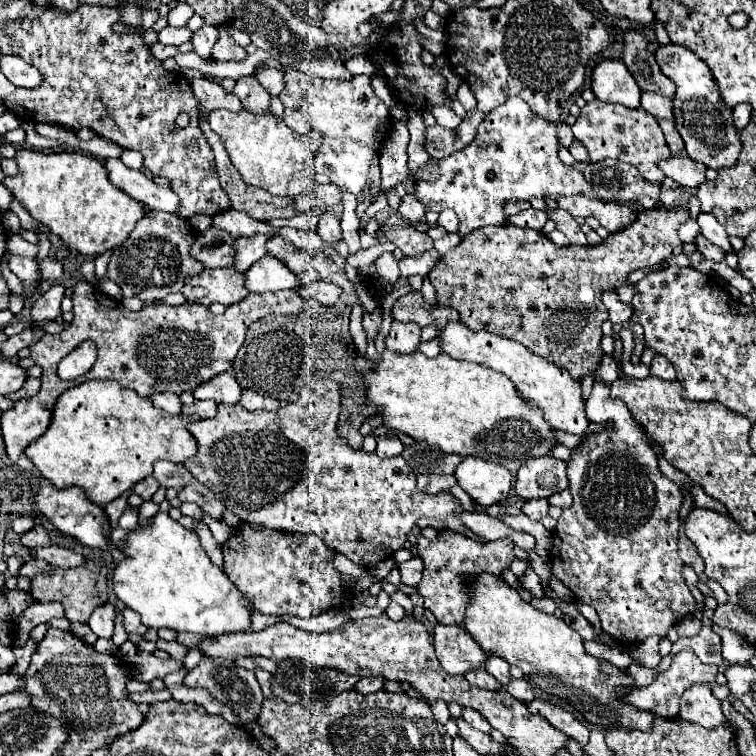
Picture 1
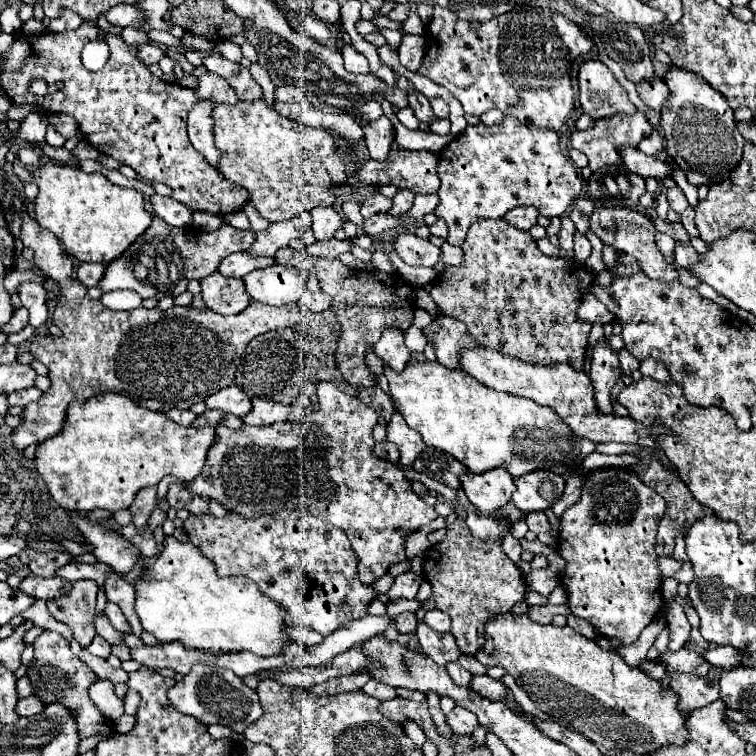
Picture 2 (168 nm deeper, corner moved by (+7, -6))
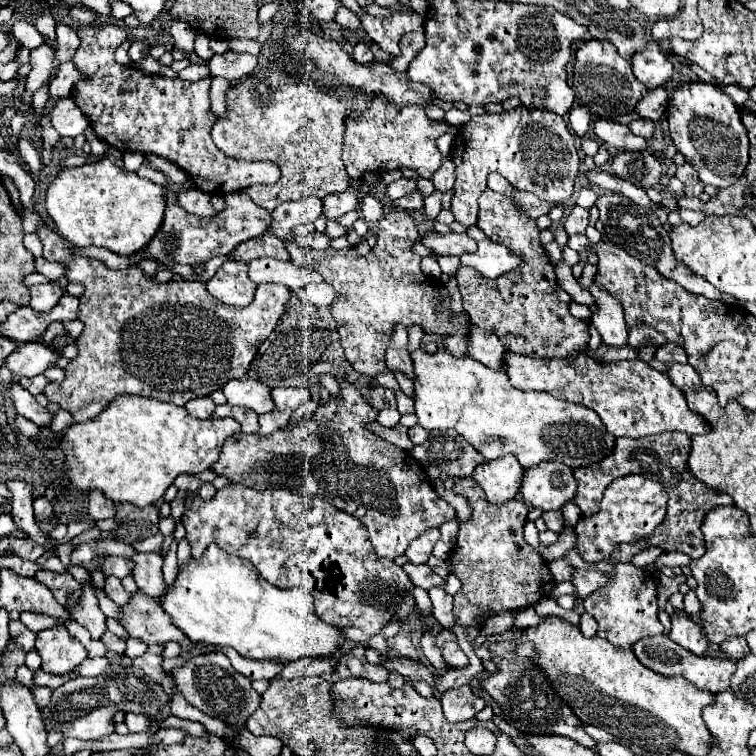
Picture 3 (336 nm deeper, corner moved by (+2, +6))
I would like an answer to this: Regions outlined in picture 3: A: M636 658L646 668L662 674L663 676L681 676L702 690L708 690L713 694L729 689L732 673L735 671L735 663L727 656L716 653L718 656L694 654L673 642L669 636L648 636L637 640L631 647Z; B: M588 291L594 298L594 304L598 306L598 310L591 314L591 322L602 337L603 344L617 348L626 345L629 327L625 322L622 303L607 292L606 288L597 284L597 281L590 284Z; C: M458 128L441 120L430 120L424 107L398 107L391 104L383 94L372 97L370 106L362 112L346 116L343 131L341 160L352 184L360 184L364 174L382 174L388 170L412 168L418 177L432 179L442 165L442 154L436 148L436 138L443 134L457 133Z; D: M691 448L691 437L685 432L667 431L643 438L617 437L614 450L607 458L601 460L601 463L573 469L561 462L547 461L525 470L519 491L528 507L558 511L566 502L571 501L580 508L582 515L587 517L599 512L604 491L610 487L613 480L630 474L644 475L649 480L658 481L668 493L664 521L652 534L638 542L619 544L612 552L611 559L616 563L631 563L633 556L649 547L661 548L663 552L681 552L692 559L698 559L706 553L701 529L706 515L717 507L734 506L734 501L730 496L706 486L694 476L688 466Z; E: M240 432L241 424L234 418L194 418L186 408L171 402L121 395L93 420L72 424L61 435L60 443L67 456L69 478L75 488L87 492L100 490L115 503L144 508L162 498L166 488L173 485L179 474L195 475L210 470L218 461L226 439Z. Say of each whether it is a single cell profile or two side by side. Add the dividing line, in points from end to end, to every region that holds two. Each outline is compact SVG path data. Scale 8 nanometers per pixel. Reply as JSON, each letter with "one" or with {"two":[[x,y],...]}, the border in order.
{"A":"one","B":"one","C":"one","D":{"two":[[573,469],[572,473],[576,482],[576,488],[571,500]]},"E":"one"}

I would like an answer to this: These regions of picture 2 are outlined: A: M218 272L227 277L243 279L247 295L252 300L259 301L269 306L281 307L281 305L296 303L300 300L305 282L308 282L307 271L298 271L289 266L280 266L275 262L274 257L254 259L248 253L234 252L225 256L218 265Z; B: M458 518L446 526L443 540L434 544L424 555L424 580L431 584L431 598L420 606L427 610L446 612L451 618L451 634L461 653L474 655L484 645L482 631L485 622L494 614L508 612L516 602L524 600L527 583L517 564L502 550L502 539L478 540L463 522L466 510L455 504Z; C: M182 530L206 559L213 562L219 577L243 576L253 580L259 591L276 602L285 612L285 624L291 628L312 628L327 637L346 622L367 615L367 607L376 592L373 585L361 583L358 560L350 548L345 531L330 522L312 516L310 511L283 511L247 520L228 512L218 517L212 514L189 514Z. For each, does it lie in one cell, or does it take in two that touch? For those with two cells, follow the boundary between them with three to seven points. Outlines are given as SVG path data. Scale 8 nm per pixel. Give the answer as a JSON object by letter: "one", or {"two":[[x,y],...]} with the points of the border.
{"A":{"two":[[275,263],[252,269],[242,278]]},"B":"one","C":"one"}

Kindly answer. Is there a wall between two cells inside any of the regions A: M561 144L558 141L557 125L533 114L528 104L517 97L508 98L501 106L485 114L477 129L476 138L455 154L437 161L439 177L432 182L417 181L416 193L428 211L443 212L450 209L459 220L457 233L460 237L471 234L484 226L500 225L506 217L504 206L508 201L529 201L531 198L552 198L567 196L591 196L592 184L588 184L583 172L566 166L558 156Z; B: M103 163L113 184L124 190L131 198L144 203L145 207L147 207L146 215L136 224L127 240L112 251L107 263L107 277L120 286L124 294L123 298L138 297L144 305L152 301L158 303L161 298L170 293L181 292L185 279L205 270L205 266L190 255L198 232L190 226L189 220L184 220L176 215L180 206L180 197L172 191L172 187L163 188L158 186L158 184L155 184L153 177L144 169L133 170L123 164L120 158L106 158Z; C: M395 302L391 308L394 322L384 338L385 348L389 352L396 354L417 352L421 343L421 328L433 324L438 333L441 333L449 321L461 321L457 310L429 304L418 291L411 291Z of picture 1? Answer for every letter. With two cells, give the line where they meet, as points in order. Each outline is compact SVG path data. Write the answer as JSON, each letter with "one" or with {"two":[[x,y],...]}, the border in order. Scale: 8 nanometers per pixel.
{"A":"one","B":{"two":[[147,209],[158,209],[175,214]]},"C":{"two":[[394,320],[414,322],[421,327]]}}

